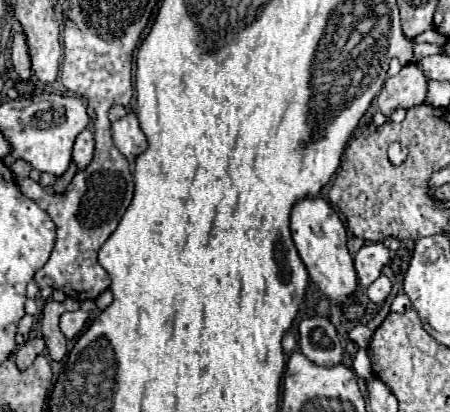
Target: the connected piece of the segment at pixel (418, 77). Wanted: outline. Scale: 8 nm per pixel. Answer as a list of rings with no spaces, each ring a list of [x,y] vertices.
[[[407,64],[397,76],[385,80],[383,90],[377,96],[377,108],[391,122],[391,114],[397,108],[411,108],[423,104],[427,96],[427,78],[423,76],[419,64]]]

